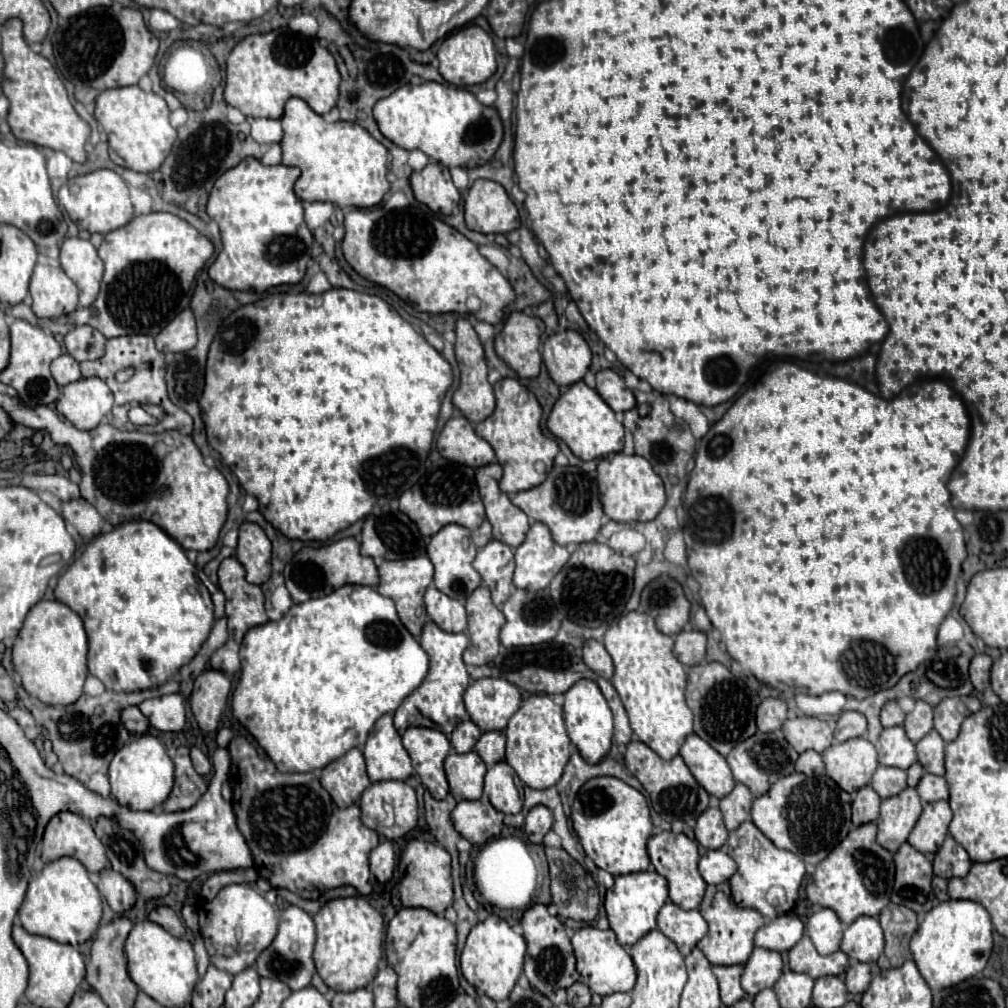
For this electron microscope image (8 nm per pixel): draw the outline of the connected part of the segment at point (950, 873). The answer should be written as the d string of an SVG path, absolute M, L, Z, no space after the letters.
M951 836L945 838L943 846L937 850L933 858L933 872L941 878L953 878L953 876L965 876L969 872L971 860L963 846L959 846Z

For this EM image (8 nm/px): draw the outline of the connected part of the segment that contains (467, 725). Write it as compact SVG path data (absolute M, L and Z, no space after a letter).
M463 720L455 726L455 730L451 734L451 746L457 754L469 752L469 750L473 750L479 736L481 736L481 730L471 720Z

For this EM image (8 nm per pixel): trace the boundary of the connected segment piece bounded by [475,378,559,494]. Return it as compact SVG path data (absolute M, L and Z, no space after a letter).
M503 378L493 388L497 398L495 412L483 422L479 422L475 430L493 446L497 462L503 466L503 478L499 482L499 488L505 494L529 490L547 478L549 470L553 468L553 458L557 456L559 446L551 438L543 436L539 428L541 406L535 394L527 392L527 388L519 384L515 378Z

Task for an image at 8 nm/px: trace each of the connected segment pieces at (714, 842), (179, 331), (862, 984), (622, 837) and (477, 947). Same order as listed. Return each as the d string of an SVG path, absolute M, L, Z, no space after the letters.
M707 808L696 820L695 839L703 848L721 848L727 842L727 828L719 808Z
M187 308L173 322L169 322L155 338L155 346L161 352L185 352L197 344L197 330L193 312Z
M853 962L847 972L845 972L845 986L851 994L863 994L871 982L869 974L869 964L863 962Z
M593 778L579 790L571 808L573 830L585 854L613 876L641 872L649 868L647 838L653 832L649 806L641 792L621 782L619 778Z
M491 914L487 920L475 924L467 936L465 948L461 952L459 964L461 972L477 992L489 996L491 1000L501 1000L509 996L513 990L519 974L523 972L523 956L525 956L525 938L520 924L513 926L507 924L503 918Z

